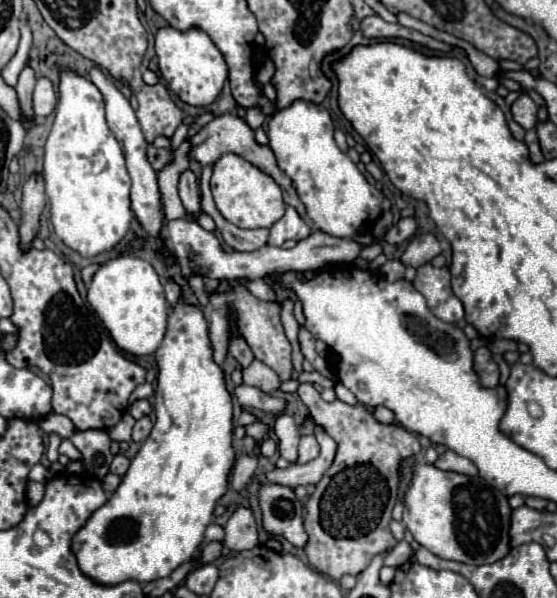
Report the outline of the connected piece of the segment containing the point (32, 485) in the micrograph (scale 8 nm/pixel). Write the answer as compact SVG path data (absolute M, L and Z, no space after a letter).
M28 481L28 489L26 489L26 499L28 499L28 507L36 507L42 501L42 495L46 491L44 483L36 483L36 481Z

